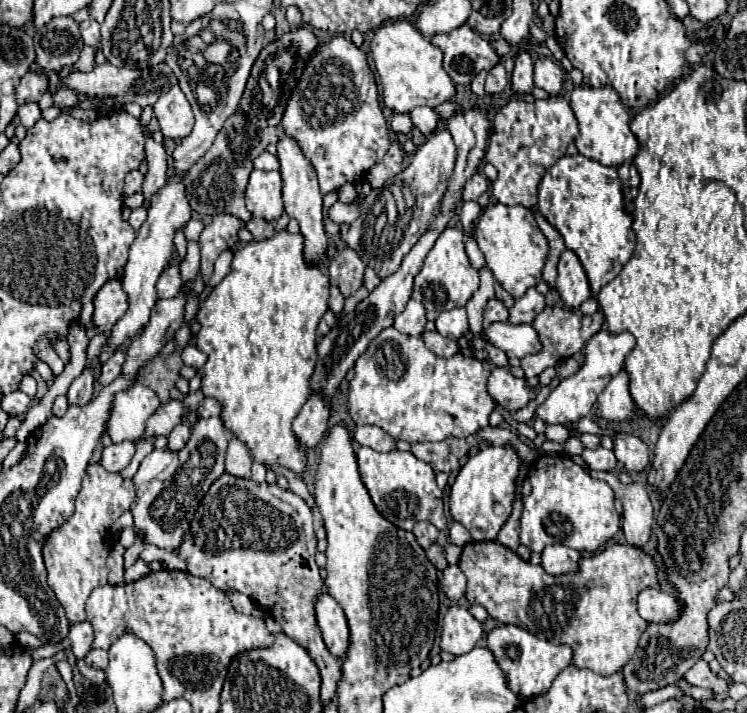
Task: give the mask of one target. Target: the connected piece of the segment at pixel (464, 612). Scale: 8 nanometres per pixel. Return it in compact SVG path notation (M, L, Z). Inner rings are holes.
M452 606L444 616L440 648L460 656L470 652L482 636L482 624L468 612L468 608Z

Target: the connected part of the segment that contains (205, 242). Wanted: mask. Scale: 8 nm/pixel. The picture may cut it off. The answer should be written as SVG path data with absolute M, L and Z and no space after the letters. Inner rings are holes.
M218 214L212 224L208 224L198 240L200 250L202 250L202 264L200 264L200 274L204 282L210 280L214 260L230 248L236 248L238 244L238 230L242 222L232 216L232 214Z

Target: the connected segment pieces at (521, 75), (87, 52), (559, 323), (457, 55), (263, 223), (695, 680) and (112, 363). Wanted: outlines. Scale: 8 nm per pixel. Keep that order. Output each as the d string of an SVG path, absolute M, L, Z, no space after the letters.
M520 52L518 58L516 58L516 66L514 66L514 72L512 72L512 78L510 78L510 86L516 94L530 94L532 88L534 88L534 82L532 82L532 58L528 52Z
M84 46L82 54L80 54L80 60L78 60L74 66L64 68L60 74L62 74L62 76L66 76L66 74L68 74L68 72L72 72L72 70L82 70L82 72L88 72L88 70L92 70L92 68L94 68L94 50L92 50L90 46Z
M554 306L554 308L544 308L544 310L536 316L536 320L534 320L534 324L532 324L532 326L536 328L536 332L538 332L538 336L540 336L544 348L542 348L542 352L524 356L524 358L520 360L520 368L524 370L524 376L526 376L526 378L538 376L544 368L556 366L558 362L562 362L562 360L574 356L576 352L580 352L580 350L584 348L584 344L586 344L598 330L602 330L602 324L604 324L604 314L602 314L600 310L598 310L596 314L592 314L592 316L584 316L584 314L576 314L576 312L572 312L572 310L564 310L564 308L558 308L558 306Z
M460 26L430 40L444 54L444 70L454 84L470 84L480 70L490 70L500 62L492 44L470 26Z
M252 218L246 228L252 232L254 240L266 240L266 238L272 238L276 234L274 230L274 224L268 222L268 220L260 220L260 218Z
M702 658L696 660L696 664L684 674L684 678L686 678L688 684L694 684L694 686L700 686L700 688L710 688L716 694L724 694L730 688L730 682L720 678L718 674L714 674L710 670L708 662L702 660Z
M114 352L114 354L102 364L100 376L98 376L98 382L100 382L102 386L110 384L110 382L120 374L120 368L122 368L122 364L124 364L124 358L126 358L124 352Z

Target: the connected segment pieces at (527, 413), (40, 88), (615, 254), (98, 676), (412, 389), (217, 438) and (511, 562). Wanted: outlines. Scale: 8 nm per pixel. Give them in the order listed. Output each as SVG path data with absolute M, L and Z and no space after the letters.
M531 400L526 407L513 412L512 417L515 421L519 423L527 423L535 416L536 408L537 405L535 401Z
M30 70L26 76L22 76L20 84L16 86L16 100L18 104L38 102L46 90L48 90L48 78L40 72Z
M582 154L560 158L544 174L544 178L538 186L538 210L562 234L566 248L574 250L576 256L580 258L580 262L586 270L588 282L590 282L592 296L596 296L604 284L608 284L610 280L614 280L620 274L620 270L624 268L624 264L630 260L630 256L634 252L636 234L632 230L632 218L624 210L622 186L620 186L620 180L618 180L614 166L602 166L600 162L586 158Z
M78 660L78 668L80 668L80 672L82 672L90 682L94 682L94 684L102 684L102 682L106 682L106 674L104 674L102 670L98 670L98 668L90 668L90 666L86 666L82 660Z
M394 326L382 330L368 350L354 364L354 378L350 380L348 406L354 424L374 424L384 428L394 440L414 442L438 442L444 438L466 438L480 428L488 426L488 416L494 410L494 400L488 396L486 380L490 376L490 364L486 360L466 358L460 352L452 358L440 358L432 354L422 338L406 336Z
M220 418L198 420L192 428L192 436L182 452L172 450L152 450L140 464L134 484L138 502L132 508L136 532L144 536L146 544L156 544L158 548L174 552L190 528L192 516L208 492L210 484L224 474L224 454L228 446L228 432Z
M468 542L458 566L468 578L466 598L480 604L502 622L522 626L538 638L574 648L572 664L596 674L618 672L636 652L638 640L648 626L636 610L636 596L644 588L658 588L658 566L642 548L612 544L604 552L582 558L578 572L550 576L542 566L522 560L500 542Z

